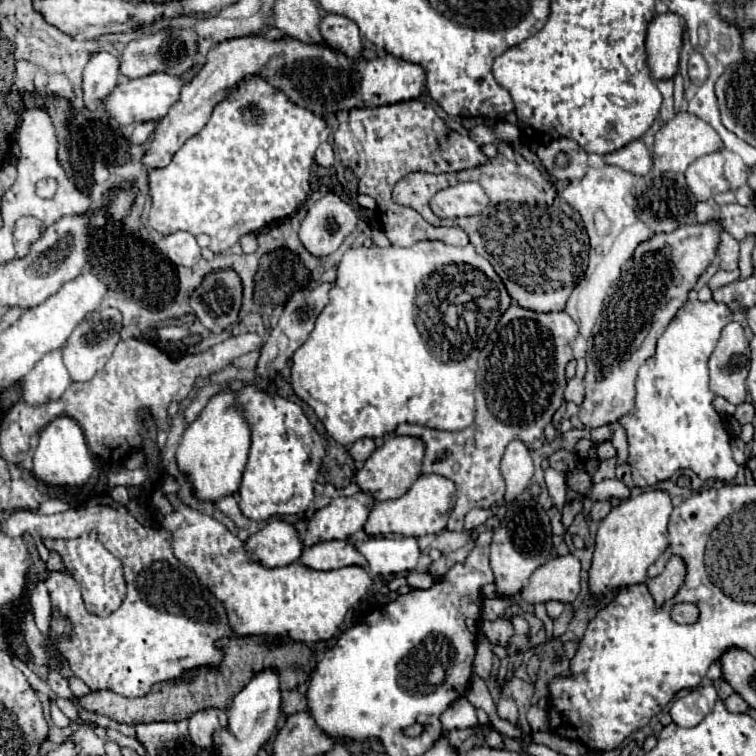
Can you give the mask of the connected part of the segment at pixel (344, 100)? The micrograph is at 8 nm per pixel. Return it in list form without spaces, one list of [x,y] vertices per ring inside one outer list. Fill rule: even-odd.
[[[262,36],[234,38],[210,50],[202,70],[182,88],[180,100],[158,122],[156,136],[144,156],[146,166],[166,166],[174,152],[210,118],[214,106],[230,94],[230,90],[246,76],[260,74],[272,86],[280,88],[294,104],[312,110],[318,116],[336,114],[362,106],[384,106],[406,100],[416,100],[426,92],[426,72],[422,66],[406,62],[396,56],[380,56],[374,60],[352,60],[322,44],[304,44],[294,38],[266,40]]]

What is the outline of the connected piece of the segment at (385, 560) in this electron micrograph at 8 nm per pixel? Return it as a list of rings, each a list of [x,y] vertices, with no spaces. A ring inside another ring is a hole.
[[[368,538],[358,546],[370,564],[370,574],[406,574],[416,568],[420,556],[418,538]]]

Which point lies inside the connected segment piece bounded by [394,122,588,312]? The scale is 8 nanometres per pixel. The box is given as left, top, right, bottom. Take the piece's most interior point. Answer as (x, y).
(537, 249)

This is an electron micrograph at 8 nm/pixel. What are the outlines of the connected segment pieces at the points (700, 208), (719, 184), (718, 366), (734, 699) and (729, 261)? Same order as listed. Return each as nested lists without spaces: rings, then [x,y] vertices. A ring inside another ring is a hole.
[[[698,202],[698,204],[696,204],[696,220],[698,220],[700,224],[710,222],[710,220],[714,220],[714,218],[716,218],[716,214],[714,214],[714,206],[712,206],[710,202]]]
[[[714,152],[694,160],[686,170],[686,182],[696,200],[710,200],[716,194],[730,190],[730,184],[724,176],[722,154]]]
[[[730,322],[724,326],[718,346],[710,354],[708,368],[710,390],[732,404],[742,404],[750,368],[750,346],[738,322]]]
[[[730,694],[730,696],[724,700],[724,704],[726,704],[726,708],[728,708],[730,712],[746,712],[746,710],[748,710],[748,704],[742,700],[740,694]]]
[[[720,232],[720,244],[716,256],[720,258],[722,270],[734,270],[738,266],[738,242],[730,238],[730,234]]]

